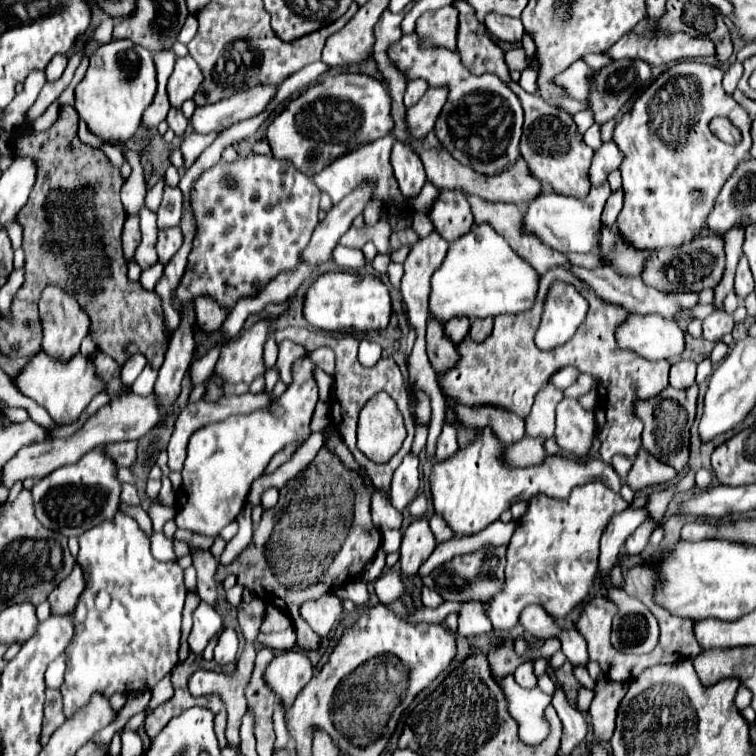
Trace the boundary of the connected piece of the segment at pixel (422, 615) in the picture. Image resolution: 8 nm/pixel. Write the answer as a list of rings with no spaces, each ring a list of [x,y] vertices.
[[[443,603],[437,609],[417,609],[411,617],[411,621],[427,621],[427,623],[443,623],[445,615],[449,611],[459,611],[459,603]]]

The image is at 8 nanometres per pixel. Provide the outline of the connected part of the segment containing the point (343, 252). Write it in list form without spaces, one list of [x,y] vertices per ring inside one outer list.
[[[337,245],[337,249],[333,251],[333,261],[337,265],[355,265],[355,271],[365,267],[363,251],[361,249],[349,249],[349,247],[343,247],[343,245]]]

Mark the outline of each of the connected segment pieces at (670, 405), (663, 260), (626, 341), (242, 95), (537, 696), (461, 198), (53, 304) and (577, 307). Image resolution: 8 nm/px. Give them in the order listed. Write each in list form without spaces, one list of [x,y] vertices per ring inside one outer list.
[[[697,385],[689,387],[687,391],[677,391],[673,387],[665,389],[653,401],[641,401],[637,405],[637,415],[645,423],[643,429],[643,449],[657,457],[659,461],[671,465],[677,473],[683,473],[689,465],[689,443],[691,443],[691,425],[697,413]]]
[[[719,235],[697,237],[677,249],[661,249],[651,255],[643,269],[643,281],[661,291],[693,291],[715,289],[725,271],[725,243]]]
[[[631,313],[629,321],[617,329],[617,341],[621,349],[633,349],[649,361],[673,361],[685,351],[685,333],[675,319],[661,315]]]
[[[255,85],[235,93],[229,99],[221,99],[213,105],[197,107],[191,125],[197,133],[223,131],[239,121],[251,119],[267,109],[267,105],[275,99],[279,85]]]
[[[507,675],[505,679],[499,679],[497,683],[501,683],[505,697],[509,701],[509,711],[519,723],[521,741],[529,745],[541,743],[549,733],[549,725],[543,719],[543,711],[551,703],[551,697],[541,693],[541,689],[537,687],[535,689],[519,687],[513,675]]]
[[[447,189],[441,191],[439,199],[433,203],[429,211],[429,219],[433,221],[435,231],[449,243],[465,235],[475,223],[467,197],[463,193],[447,191]]]
[[[47,287],[39,301],[39,313],[41,313],[41,321],[43,321],[43,351],[57,361],[73,359],[79,351],[83,337],[89,331],[89,319],[81,311],[79,303],[69,293],[65,293],[57,287]]]
[[[553,281],[543,303],[543,315],[535,333],[535,345],[543,351],[567,343],[587,313],[585,297],[565,281]]]

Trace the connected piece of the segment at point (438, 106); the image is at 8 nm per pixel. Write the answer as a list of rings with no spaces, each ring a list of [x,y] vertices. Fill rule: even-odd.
[[[445,87],[429,89],[421,97],[421,101],[407,111],[405,119],[407,119],[407,127],[409,127],[411,137],[425,137],[433,129],[445,101],[447,101],[447,89]]]

